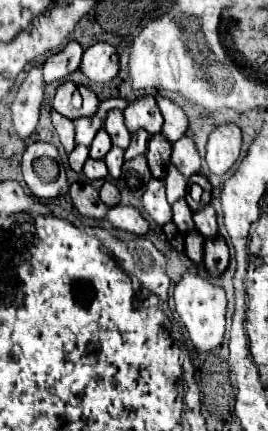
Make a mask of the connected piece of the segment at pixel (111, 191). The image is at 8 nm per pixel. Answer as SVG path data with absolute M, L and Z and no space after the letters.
M106 181L102 187L100 187L100 199L108 205L108 207L114 207L120 203L120 191L114 183Z

